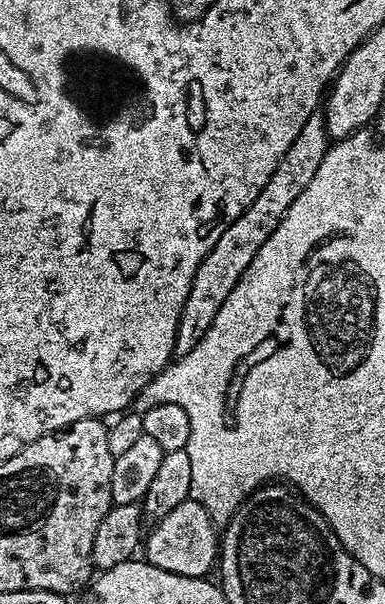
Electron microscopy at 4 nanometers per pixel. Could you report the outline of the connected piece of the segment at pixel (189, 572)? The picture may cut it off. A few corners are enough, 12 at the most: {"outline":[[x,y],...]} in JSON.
{"outline":[[192,497],[156,520],[144,562],[206,578],[219,531]]}

